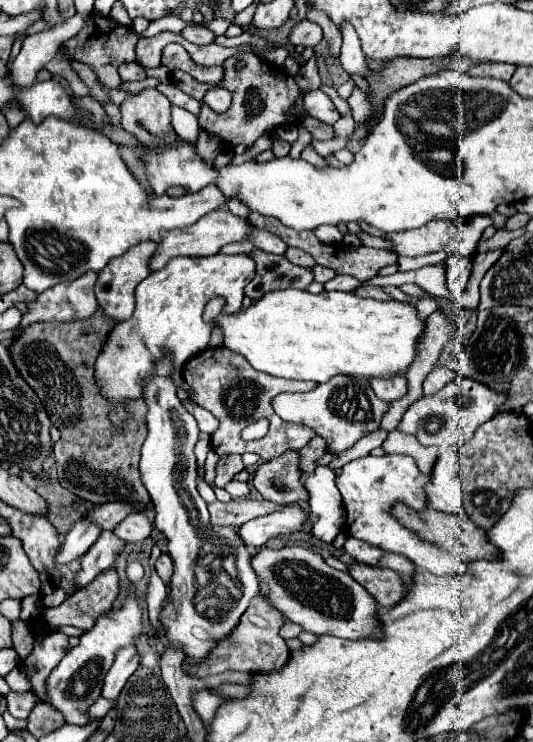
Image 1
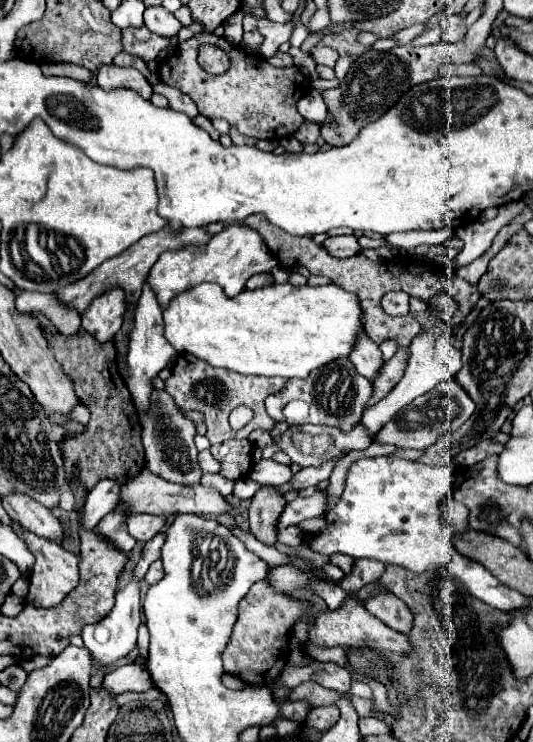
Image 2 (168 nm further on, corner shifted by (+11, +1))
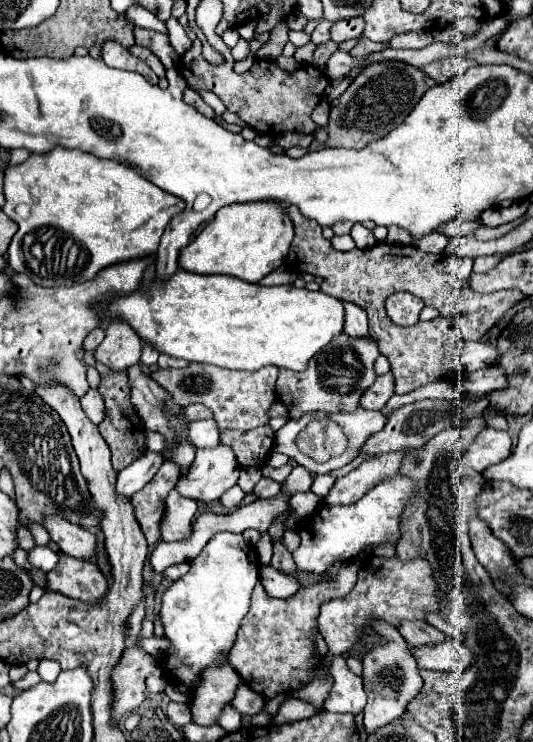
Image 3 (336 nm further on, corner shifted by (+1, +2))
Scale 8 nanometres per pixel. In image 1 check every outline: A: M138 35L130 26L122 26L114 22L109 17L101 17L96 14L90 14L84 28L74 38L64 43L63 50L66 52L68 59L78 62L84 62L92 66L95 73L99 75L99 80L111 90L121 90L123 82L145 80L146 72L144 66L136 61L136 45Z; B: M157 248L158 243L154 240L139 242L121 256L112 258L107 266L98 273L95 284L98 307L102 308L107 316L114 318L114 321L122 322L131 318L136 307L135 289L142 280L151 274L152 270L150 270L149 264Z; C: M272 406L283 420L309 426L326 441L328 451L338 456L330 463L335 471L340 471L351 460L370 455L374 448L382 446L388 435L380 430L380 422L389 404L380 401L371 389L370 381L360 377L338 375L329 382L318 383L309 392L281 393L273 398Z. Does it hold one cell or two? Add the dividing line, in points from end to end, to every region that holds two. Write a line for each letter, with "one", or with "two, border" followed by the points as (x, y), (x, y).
A: two, border (135, 61), (123, 62), (117, 68), (117, 73), (123, 81)
B: one
C: two, border (379, 429), (363, 436), (352, 447), (337, 455)

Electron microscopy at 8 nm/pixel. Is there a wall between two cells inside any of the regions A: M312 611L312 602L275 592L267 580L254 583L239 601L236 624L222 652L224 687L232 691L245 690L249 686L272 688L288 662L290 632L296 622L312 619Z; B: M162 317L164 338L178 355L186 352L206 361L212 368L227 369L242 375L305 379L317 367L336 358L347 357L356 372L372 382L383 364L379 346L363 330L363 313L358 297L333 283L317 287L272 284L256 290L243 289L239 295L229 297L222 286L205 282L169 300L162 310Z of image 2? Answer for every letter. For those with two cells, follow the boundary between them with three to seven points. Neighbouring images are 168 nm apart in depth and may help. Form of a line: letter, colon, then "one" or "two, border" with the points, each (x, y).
A: two, border (224, 672), (236, 676), (248, 686)
B: two, border (362, 330), (356, 334), (347, 358)

